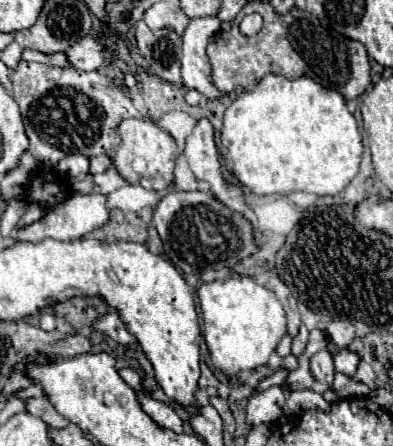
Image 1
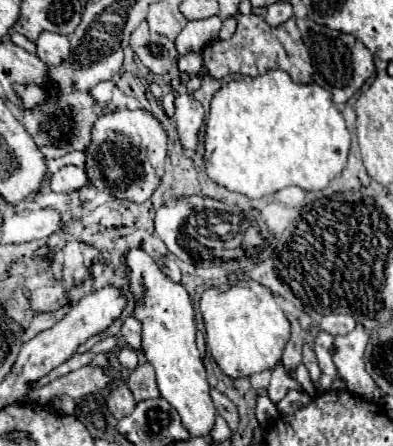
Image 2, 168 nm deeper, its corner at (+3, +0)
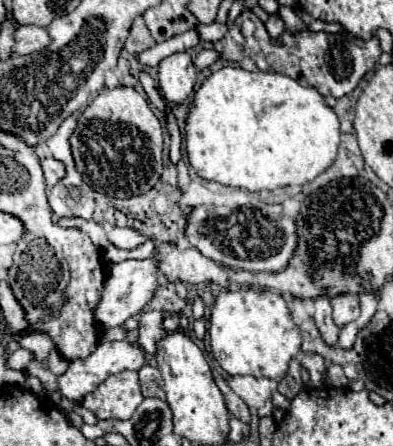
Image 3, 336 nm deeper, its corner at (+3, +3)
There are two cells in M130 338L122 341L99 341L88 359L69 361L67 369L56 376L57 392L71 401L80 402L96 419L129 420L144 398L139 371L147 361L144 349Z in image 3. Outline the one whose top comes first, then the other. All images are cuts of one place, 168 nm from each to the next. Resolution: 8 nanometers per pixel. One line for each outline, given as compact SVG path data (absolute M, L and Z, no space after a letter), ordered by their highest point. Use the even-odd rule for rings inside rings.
M130 338L122 341L99 341L96 348L88 359L78 359L69 361L67 369L61 375L56 376L55 383L57 392L71 401L82 401L82 398L89 392L97 390L99 385L112 374L122 371L140 371L147 361L144 349L132 341Z
M122 371L110 375L97 390L80 401L96 419L129 420L144 398L139 371Z

